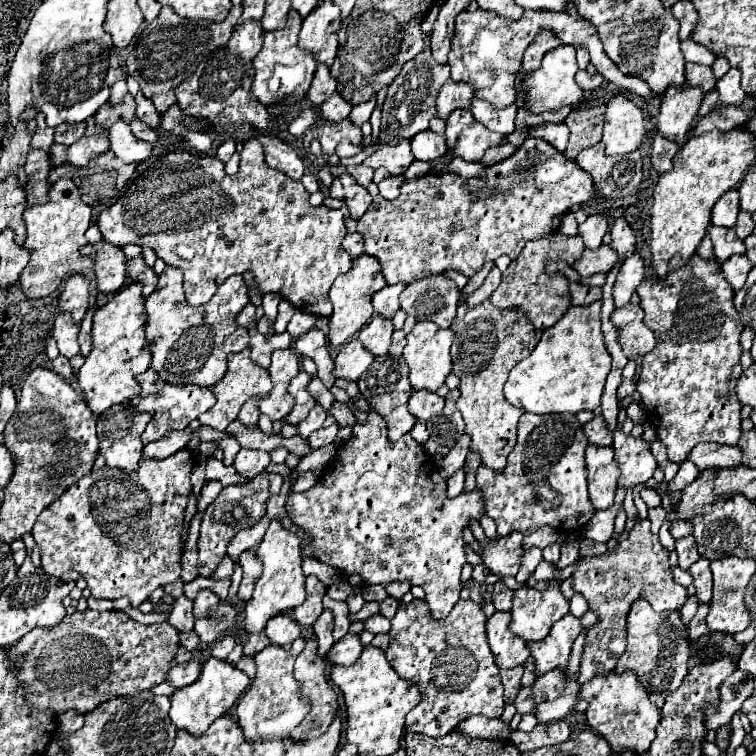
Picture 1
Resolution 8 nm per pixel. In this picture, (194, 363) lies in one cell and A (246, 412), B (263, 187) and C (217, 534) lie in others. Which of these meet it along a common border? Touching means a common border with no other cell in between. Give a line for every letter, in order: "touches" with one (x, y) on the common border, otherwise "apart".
A: apart
B: touches (184, 290)
C: apart

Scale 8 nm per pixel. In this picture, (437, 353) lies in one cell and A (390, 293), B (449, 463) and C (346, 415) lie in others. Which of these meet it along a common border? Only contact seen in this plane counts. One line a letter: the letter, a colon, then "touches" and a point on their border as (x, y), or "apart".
A: apart
B: apart
C: apart

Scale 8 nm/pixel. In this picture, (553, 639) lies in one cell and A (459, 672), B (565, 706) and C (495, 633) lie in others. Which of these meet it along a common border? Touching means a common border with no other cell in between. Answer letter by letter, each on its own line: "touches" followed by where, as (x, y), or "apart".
A: apart
B: touches (552, 669)
C: touches (529, 649)

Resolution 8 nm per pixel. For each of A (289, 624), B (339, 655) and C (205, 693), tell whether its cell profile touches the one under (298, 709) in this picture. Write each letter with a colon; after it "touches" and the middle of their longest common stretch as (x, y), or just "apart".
A: touches (283, 647)
B: apart
C: touches (241, 695)

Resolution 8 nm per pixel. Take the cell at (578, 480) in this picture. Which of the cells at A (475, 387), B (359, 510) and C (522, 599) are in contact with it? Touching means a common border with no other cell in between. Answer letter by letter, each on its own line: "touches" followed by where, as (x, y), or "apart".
A: touches (510, 452)
B: touches (483, 500)
C: apart

